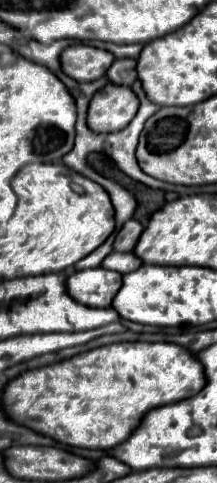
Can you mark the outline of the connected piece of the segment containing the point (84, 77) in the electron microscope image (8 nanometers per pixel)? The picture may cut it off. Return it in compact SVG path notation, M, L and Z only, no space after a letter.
M74 44L62 52L60 62L66 76L74 78L76 82L92 82L106 74L108 66L114 62L114 56L94 46Z

